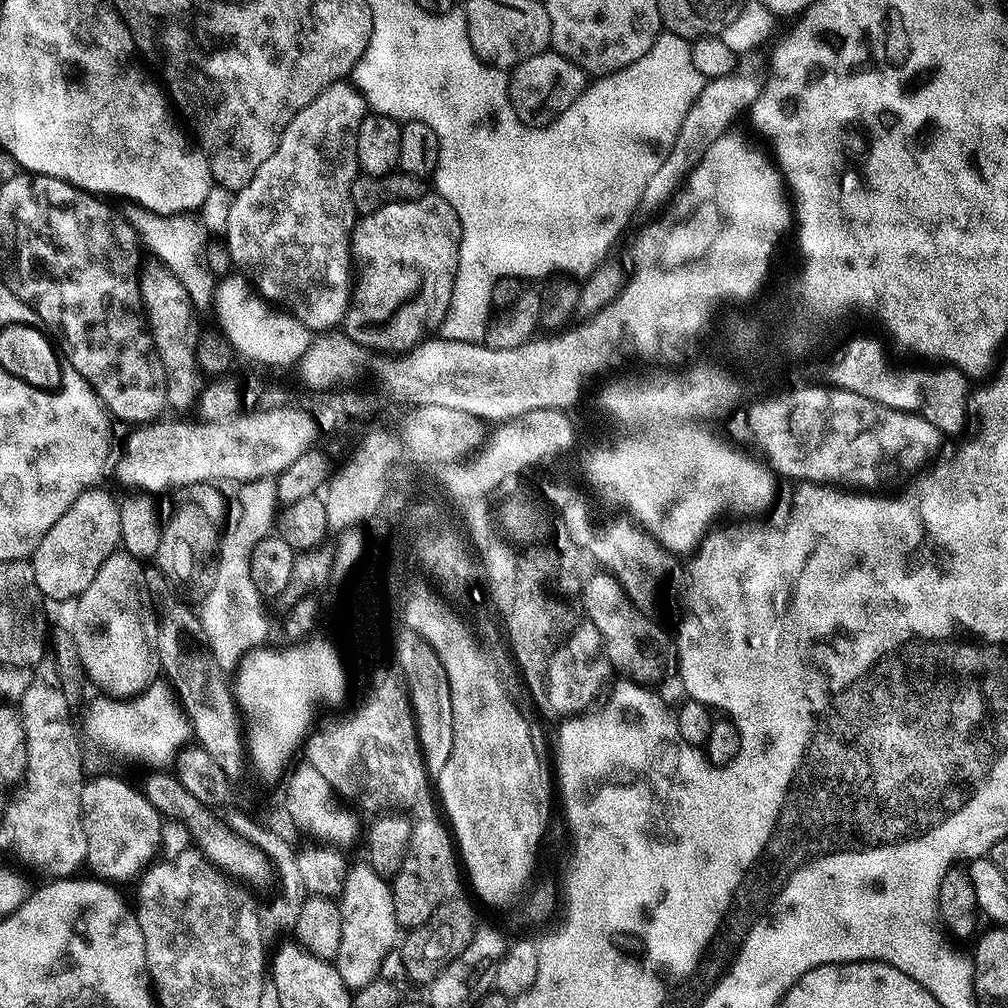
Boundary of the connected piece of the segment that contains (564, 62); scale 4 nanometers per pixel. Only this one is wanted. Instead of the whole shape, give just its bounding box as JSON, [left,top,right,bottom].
[508,50,589,128]

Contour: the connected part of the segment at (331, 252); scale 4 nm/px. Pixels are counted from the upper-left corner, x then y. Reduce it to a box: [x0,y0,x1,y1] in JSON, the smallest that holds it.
[226,80,370,334]

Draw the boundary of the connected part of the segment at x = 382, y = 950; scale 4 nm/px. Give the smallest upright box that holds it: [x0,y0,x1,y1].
[334,862,402,990]

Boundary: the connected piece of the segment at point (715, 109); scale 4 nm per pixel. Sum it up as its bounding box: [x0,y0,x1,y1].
[644,70,762,201]

